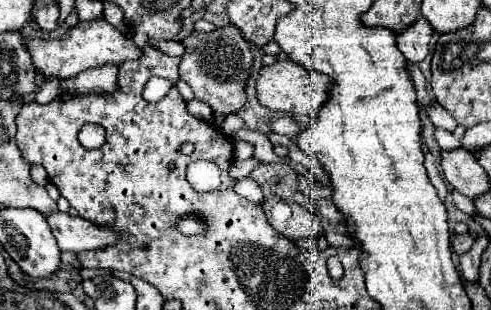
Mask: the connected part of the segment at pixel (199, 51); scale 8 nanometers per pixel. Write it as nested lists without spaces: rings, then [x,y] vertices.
[[[233,25],[215,29],[213,33],[193,31],[193,35],[189,35],[183,41],[183,45],[185,45],[187,53],[181,57],[179,75],[193,89],[195,97],[199,101],[209,103],[213,113],[217,113],[217,115],[239,113],[243,109],[243,105],[247,103],[245,83],[249,77],[249,69],[253,65],[253,55],[251,55],[249,43],[241,37],[241,31]]]

